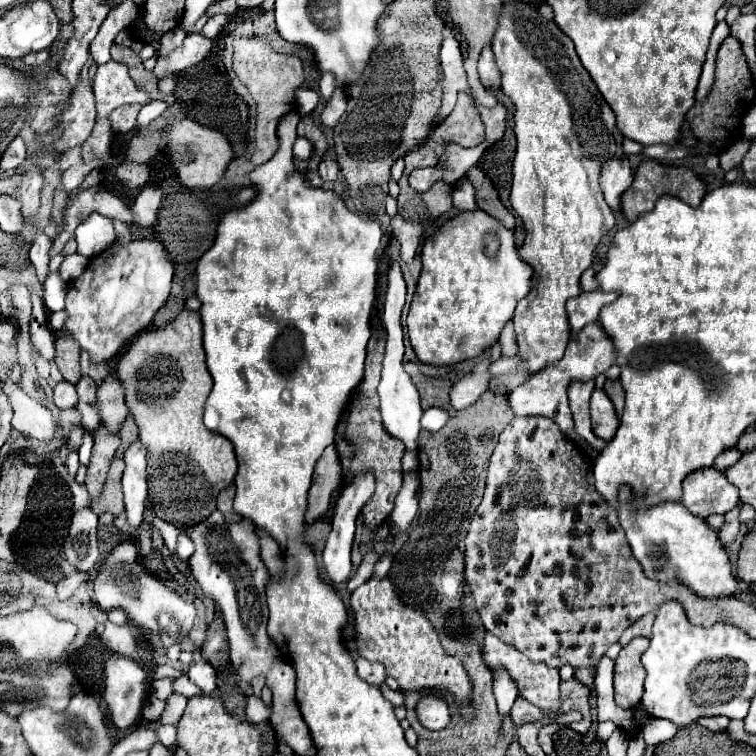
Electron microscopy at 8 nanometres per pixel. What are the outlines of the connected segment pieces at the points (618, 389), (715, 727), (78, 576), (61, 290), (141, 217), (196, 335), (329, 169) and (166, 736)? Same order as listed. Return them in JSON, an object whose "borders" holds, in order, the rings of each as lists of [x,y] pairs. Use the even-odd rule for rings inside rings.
{"borders":[[[[606,379],[604,391],[606,391],[606,395],[612,399],[618,417],[622,417],[622,411],[624,411],[624,389],[622,389],[622,385],[620,385],[620,379],[614,379],[614,381],[612,381],[612,379]]],[[[706,717],[706,719],[700,719],[698,725],[710,729],[710,731],[726,731],[730,719],[728,717]]],[[[76,571],[76,573],[72,573],[72,575],[64,577],[64,579],[60,579],[60,581],[56,583],[58,597],[60,597],[60,599],[68,599],[68,597],[72,597],[72,593],[84,583],[84,579],[88,579],[88,575],[82,573],[82,571]]],[[[58,271],[50,273],[44,285],[44,303],[48,309],[64,309],[64,299],[66,299],[66,291],[68,291],[68,283],[64,283],[58,275]]],[[[144,187],[132,205],[136,223],[140,227],[150,227],[156,221],[160,203],[162,203],[162,191],[158,187]]],[[[184,309],[164,329],[148,329],[140,333],[132,341],[124,357],[118,361],[116,373],[126,391],[126,405],[132,411],[134,421],[140,429],[140,441],[148,447],[150,507],[160,519],[176,525],[178,529],[188,529],[192,525],[202,523],[212,511],[216,511],[216,497],[222,491],[220,487],[228,487],[234,481],[236,455],[232,443],[224,435],[212,433],[202,423],[204,403],[212,391],[212,377],[208,373],[202,347],[200,313]]],[[[322,159],[318,165],[318,173],[324,181],[336,181],[340,175],[340,167],[334,159]]],[[[164,725],[164,727],[158,727],[158,729],[154,729],[154,731],[158,733],[160,743],[166,745],[166,747],[170,747],[170,745],[176,741],[176,727],[174,727],[174,725]]]]}

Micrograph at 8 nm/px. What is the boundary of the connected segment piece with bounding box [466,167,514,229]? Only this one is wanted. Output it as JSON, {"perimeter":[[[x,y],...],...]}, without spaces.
{"perimeter":[[[472,167],[468,171],[468,181],[472,181],[474,189],[476,189],[476,199],[478,199],[478,207],[482,211],[486,211],[488,215],[496,217],[500,223],[504,223],[508,229],[514,229],[514,217],[512,213],[500,203],[498,199],[498,191],[494,189],[494,185],[490,183],[490,179],[478,169],[478,167]]]}

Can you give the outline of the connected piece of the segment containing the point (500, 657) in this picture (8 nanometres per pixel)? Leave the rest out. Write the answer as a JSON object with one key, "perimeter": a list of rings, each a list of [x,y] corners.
{"perimeter":[[[486,633],[484,635],[484,645],[482,645],[482,659],[488,665],[490,671],[496,669],[506,669],[510,677],[514,677],[514,683],[518,685],[518,697],[526,699],[528,703],[540,707],[540,709],[558,709],[560,707],[560,675],[558,669],[550,669],[544,663],[532,663],[530,659],[526,659],[526,655],[522,655],[516,647],[510,647],[506,643],[502,643],[498,637]]]}

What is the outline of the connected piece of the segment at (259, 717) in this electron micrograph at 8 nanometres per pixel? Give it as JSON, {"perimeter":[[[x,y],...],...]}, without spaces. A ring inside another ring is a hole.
{"perimeter":[[[248,697],[248,707],[246,707],[246,717],[250,723],[254,725],[262,725],[266,721],[270,721],[270,711],[272,705],[264,705],[264,701],[260,697]]]}

